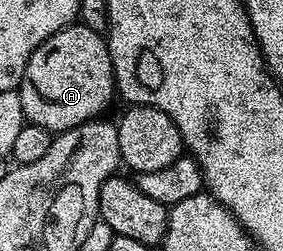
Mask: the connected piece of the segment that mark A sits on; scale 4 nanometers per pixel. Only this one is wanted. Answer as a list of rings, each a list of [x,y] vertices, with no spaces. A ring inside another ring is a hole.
[[[74,21],[59,29],[59,33],[47,37],[47,41],[43,41],[43,45],[39,45],[35,53],[31,53],[27,69],[21,78],[19,94],[26,120],[54,133],[69,131],[83,125],[88,119],[104,116],[109,102],[115,99],[113,54],[109,51],[106,36],[102,32],[87,29],[80,21]]]

